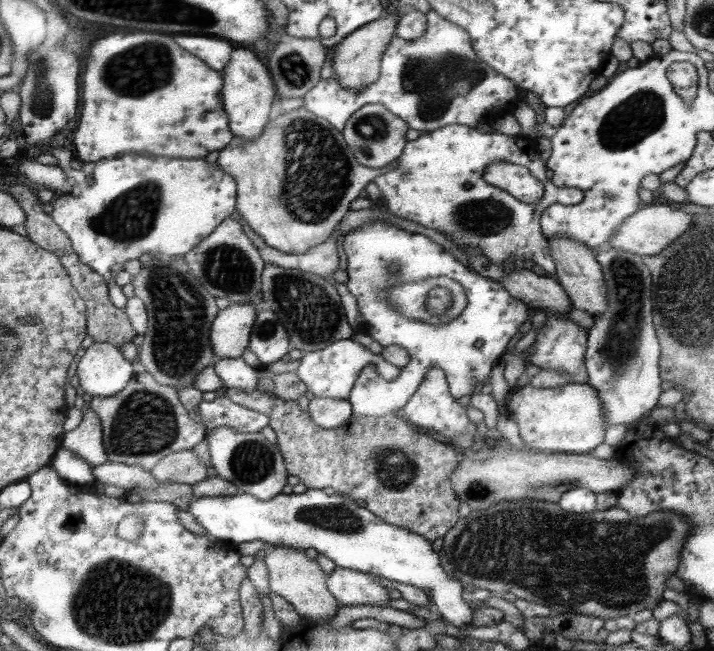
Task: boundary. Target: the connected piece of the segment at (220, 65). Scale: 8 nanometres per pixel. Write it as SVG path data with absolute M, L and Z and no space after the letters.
M176 36L178 44L182 44L188 52L201 57L210 68L223 72L233 56L232 46L220 38L206 36Z

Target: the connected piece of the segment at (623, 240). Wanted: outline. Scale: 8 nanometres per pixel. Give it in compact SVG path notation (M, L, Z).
M656 202L643 206L621 224L610 239L609 246L645 257L660 255L662 251L665 251L666 246L670 247L672 242L676 242L689 232L693 227L693 217L693 214L686 213L672 204L663 205Z

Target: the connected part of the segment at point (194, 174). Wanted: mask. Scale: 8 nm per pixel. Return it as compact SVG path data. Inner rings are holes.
M122 156L116 160L106 160L102 174L98 174L92 184L82 187L81 195L73 193L57 196L53 217L62 230L74 242L74 249L81 259L96 272L112 281L112 266L136 260L142 254L159 257L180 258L189 254L202 240L226 220L237 207L237 190L234 178L222 170L217 163L208 164L202 159L144 158L144 156Z

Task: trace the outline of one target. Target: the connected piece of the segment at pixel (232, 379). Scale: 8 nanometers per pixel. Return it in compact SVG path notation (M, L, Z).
M242 357L219 359L214 367L224 382L224 390L241 388L244 392L252 392L258 386L260 374L257 368L248 365Z

